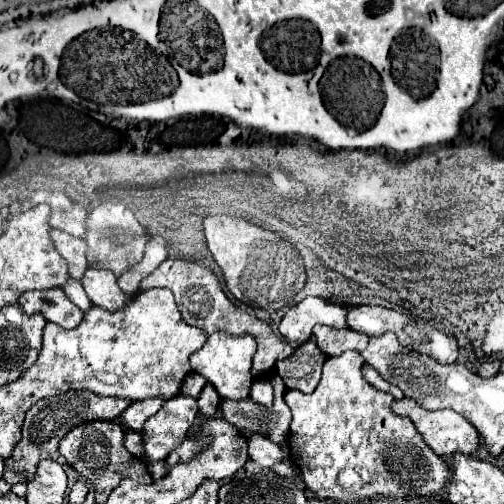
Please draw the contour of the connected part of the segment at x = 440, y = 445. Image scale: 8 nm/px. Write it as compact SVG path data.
M402 398L402 400L396 400L392 404L392 410L400 416L408 416L418 434L424 438L424 442L438 454L438 456L452 456L454 452L462 452L462 454L474 454L476 448L478 448L478 432L476 428L460 414L456 414L454 410L436 410L436 412L430 412L430 410L424 410L420 404L416 404L414 398Z

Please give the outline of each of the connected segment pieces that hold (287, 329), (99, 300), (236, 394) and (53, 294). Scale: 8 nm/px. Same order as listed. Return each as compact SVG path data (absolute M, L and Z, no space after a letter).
M308 296L286 312L278 330L290 344L304 344L316 324L346 328L346 312L348 310L344 306L332 304L318 296Z
M88 268L86 274L82 276L82 286L92 300L92 304L106 308L110 312L116 312L124 308L132 298L126 296L116 282L116 276L110 270L98 270L98 268Z
M214 332L208 336L204 348L200 348L190 356L190 364L192 370L202 374L218 390L222 398L238 402L250 396L250 386L254 382L254 376L250 376L250 364L254 352L256 352L256 340L250 334L230 336L228 332Z
M62 288L26 292L18 304L24 308L26 314L42 312L48 322L54 322L62 328L76 328L82 320L82 310L68 300Z

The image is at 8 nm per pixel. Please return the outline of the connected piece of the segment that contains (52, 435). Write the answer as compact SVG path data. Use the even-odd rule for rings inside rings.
M76 390L76 392L66 392L66 394L38 400L26 414L24 428L22 428L22 440L14 448L14 454L4 462L4 480L8 484L30 482L36 474L40 460L44 458L58 460L58 442L62 440L62 436L66 436L66 432L70 432L70 428L80 426L82 422L88 422L88 420L114 420L128 406L130 406L130 400L98 396L90 390Z

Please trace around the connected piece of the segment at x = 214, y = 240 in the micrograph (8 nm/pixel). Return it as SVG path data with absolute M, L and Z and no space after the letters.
M208 216L204 220L208 248L224 272L226 286L244 304L264 310L288 308L306 284L304 260L296 246L272 230L236 216Z

